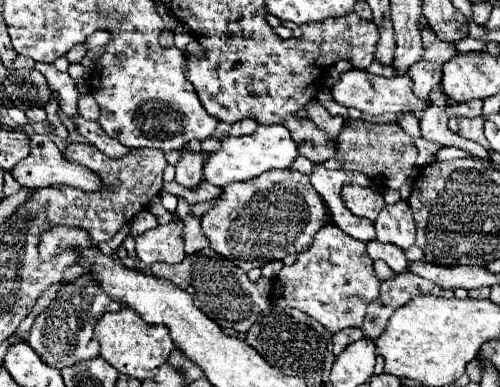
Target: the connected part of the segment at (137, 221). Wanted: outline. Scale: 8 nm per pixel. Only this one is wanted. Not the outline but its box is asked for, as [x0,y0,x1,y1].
[129,210,157,238]

